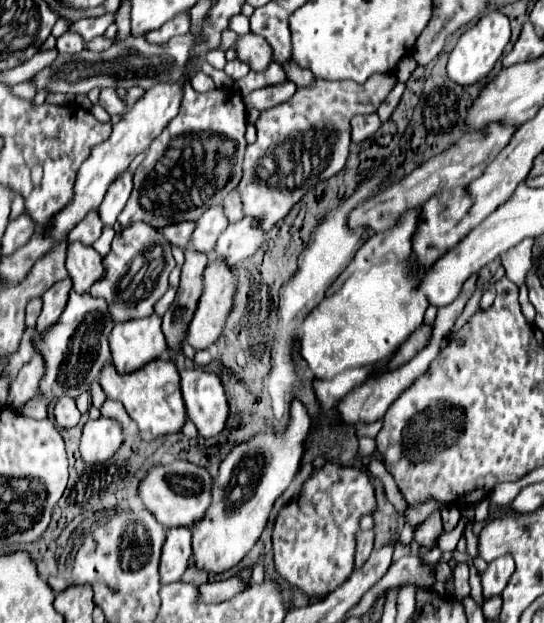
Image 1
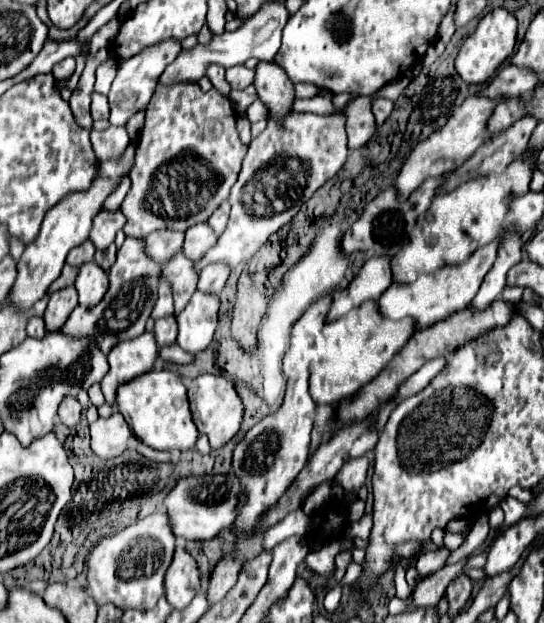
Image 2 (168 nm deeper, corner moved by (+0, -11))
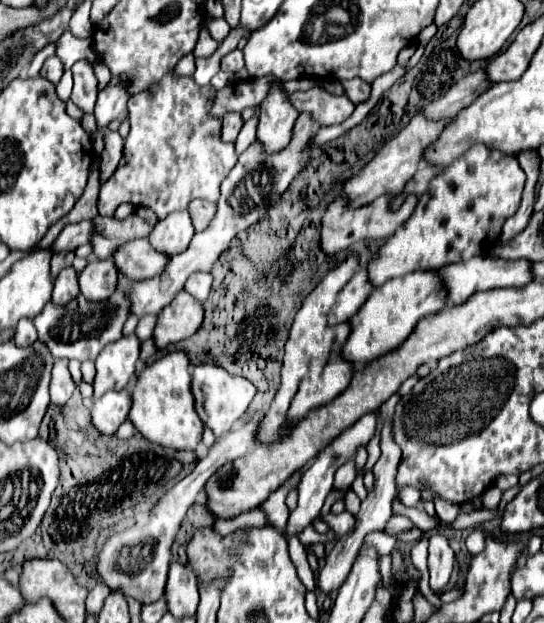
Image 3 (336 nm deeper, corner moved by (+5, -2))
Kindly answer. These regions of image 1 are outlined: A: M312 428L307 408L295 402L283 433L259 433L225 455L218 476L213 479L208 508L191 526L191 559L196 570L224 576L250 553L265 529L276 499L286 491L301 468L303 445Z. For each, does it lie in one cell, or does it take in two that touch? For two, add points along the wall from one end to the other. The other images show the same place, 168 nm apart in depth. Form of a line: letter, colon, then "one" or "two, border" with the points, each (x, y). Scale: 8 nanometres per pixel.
A: one

